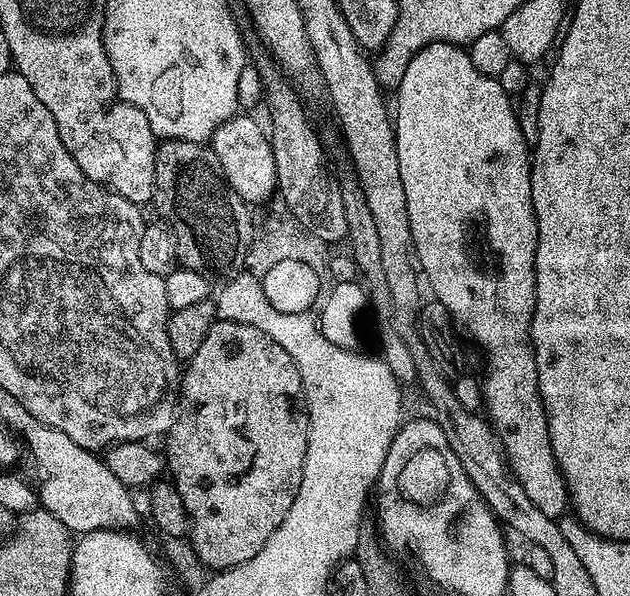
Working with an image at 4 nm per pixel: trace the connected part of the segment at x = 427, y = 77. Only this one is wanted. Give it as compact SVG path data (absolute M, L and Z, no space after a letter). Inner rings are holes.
M429 43L422 47L408 61L408 67L404 69L404 77L398 82L396 94L398 94L398 108L395 106L392 111L392 122L394 125L394 140L396 141L396 157L400 161L400 181L404 186L405 208L408 210L409 229L412 231L413 244L416 247L417 257L420 259L425 271L425 282L431 287L433 298L440 301L450 311L451 320L461 327L461 330L471 335L476 342L482 346L486 359L490 364L486 367L484 374L484 390L486 401L484 404L485 414L488 422L494 428L494 432L502 441L502 449L506 452L506 462L510 470L514 472L518 484L532 497L532 501L550 519L558 519L565 516L568 511L570 494L566 491L566 482L562 471L556 465L556 457L552 453L552 441L548 437L548 421L544 413L544 405L540 397L540 385L538 384L538 370L534 360L534 342L530 340L530 322L535 311L535 261L536 245L539 243L539 225L536 221L535 206L532 204L531 167L532 151L528 146L524 133L518 124L518 113L515 104L510 103L510 95L498 84L499 80L492 75L480 73L476 65L472 65L469 50L463 49L456 43ZM483 218L482 229L489 232L490 248L496 253L499 265L494 269L478 270L470 255L464 248L464 239L470 229L470 224L475 220Z

